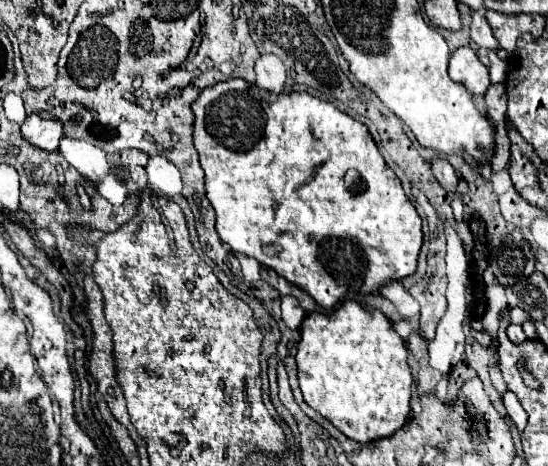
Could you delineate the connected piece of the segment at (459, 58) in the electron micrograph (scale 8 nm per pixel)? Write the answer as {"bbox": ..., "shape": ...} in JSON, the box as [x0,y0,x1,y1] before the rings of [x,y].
{"bbox":[449,48,489,94],"shape":[[[457,48],[449,60],[449,76],[461,82],[471,94],[485,94],[489,88],[489,70],[481,64],[477,54],[469,48]]]}

